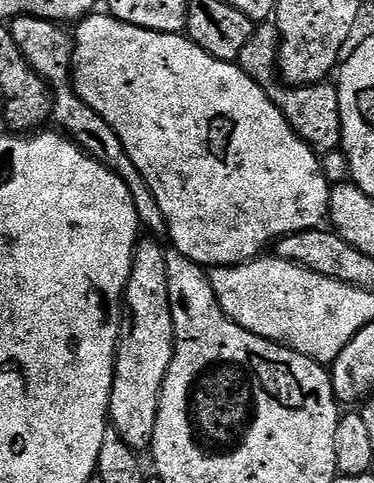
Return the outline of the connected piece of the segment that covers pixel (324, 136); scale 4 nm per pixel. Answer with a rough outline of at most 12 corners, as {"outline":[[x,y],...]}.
{"outline":[[258,23],[239,61],[318,157],[341,148],[337,85],[285,83],[281,32]]}

